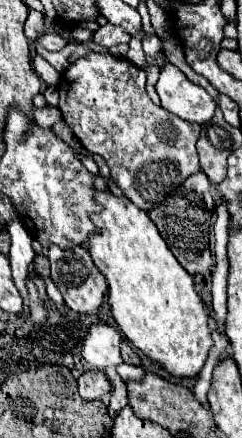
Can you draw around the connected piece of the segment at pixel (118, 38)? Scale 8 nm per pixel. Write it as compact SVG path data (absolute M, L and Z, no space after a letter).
M105 25L105 27L99 27L93 35L93 41L95 43L101 43L103 47L113 47L113 45L121 45L121 43L127 43L131 37L129 33L123 29L123 27L117 27L117 25Z

